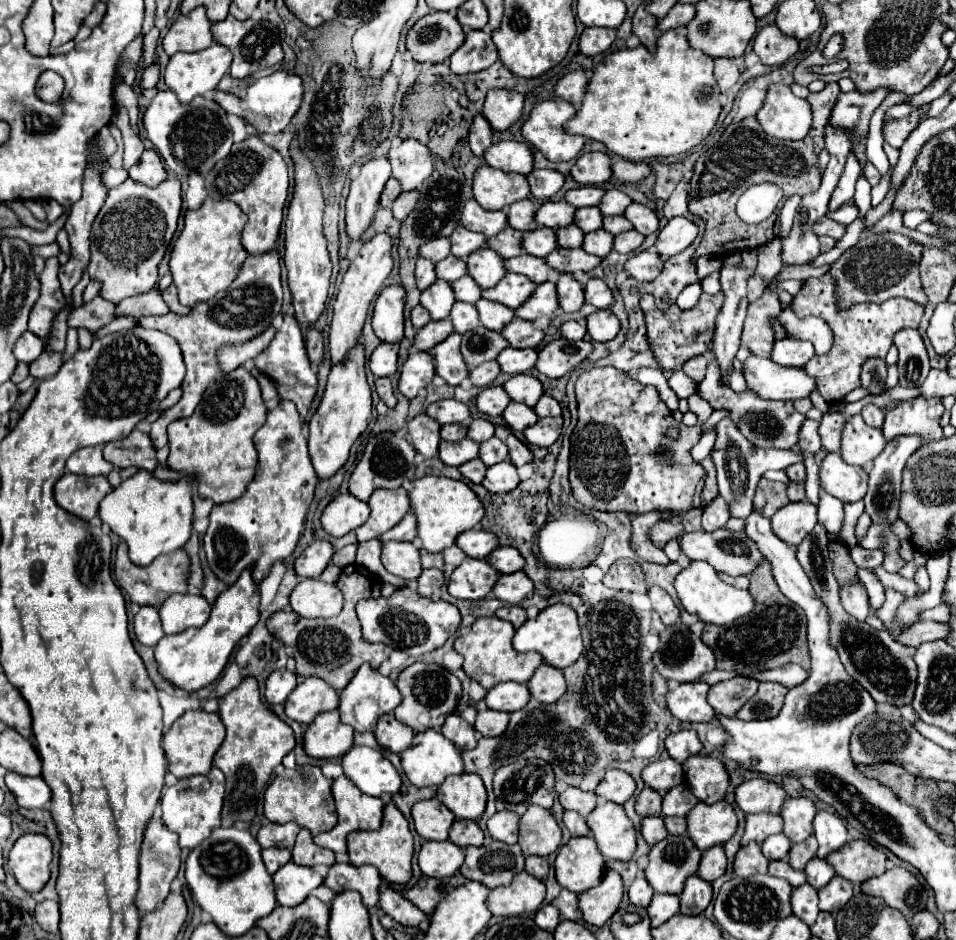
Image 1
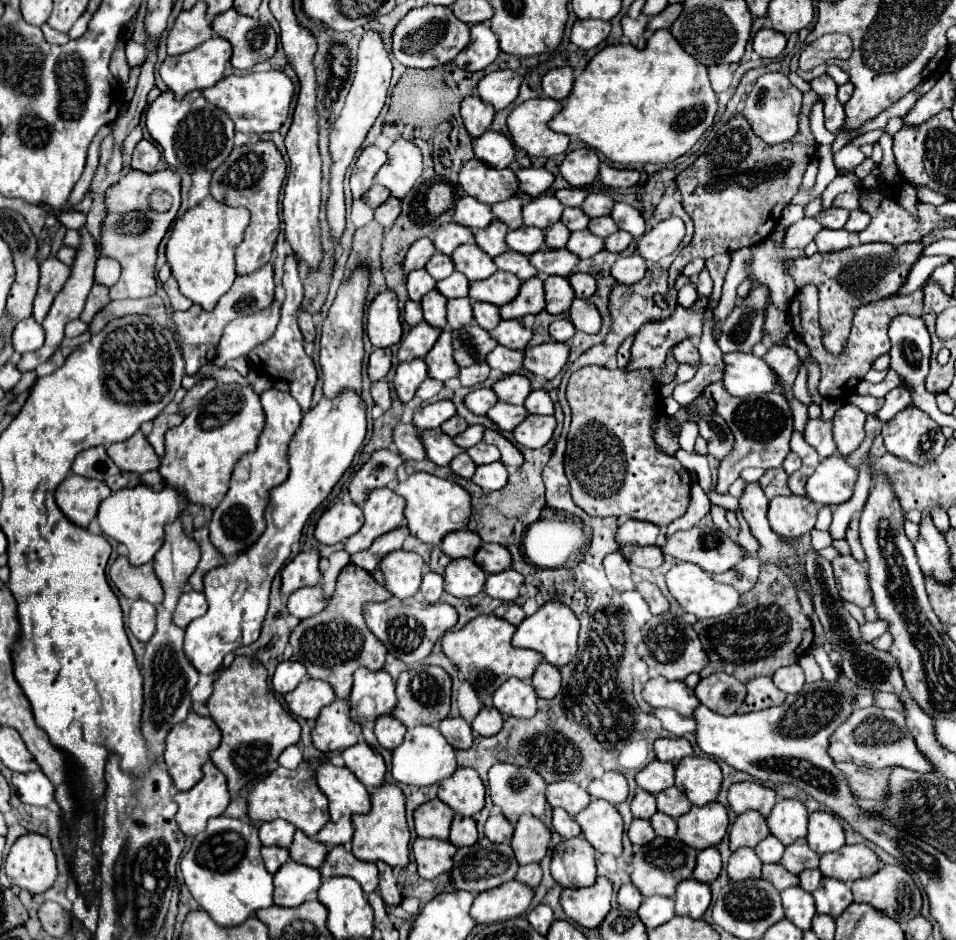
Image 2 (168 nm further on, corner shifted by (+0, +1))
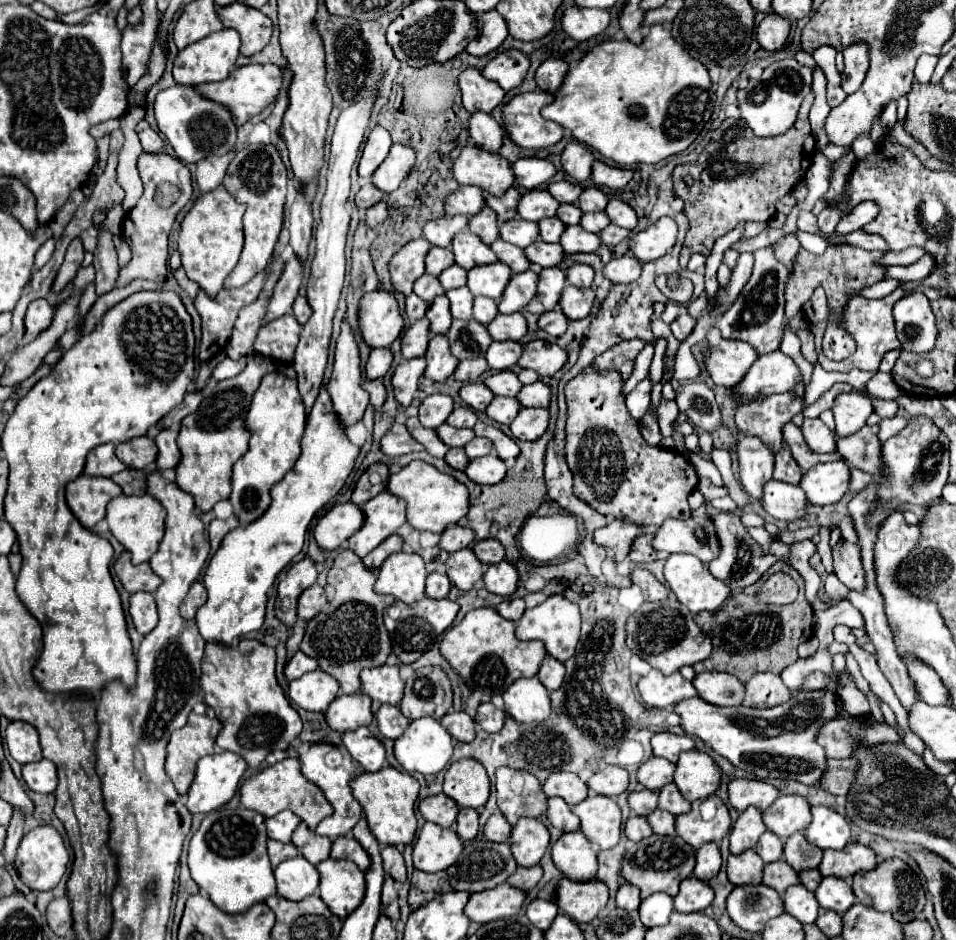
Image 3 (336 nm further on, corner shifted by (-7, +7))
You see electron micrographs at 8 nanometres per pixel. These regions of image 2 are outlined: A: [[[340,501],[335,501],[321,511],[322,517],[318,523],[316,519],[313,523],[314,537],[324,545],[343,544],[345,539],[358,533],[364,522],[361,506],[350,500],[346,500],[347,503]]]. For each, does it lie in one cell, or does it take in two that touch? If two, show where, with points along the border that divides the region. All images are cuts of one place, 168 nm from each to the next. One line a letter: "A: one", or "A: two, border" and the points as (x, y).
A: one

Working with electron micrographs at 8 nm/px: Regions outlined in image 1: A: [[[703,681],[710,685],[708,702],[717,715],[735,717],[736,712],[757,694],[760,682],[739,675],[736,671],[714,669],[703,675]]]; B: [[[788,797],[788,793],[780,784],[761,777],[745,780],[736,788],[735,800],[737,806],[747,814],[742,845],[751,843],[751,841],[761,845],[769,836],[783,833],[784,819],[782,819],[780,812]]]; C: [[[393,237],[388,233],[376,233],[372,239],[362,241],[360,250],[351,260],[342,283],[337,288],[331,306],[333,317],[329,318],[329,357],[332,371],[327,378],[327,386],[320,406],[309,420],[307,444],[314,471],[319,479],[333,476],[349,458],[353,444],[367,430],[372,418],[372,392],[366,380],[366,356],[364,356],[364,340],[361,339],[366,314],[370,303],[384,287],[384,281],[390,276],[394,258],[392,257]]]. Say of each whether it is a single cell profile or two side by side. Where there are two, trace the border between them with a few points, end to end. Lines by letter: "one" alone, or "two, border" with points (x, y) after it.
A: two, border (738, 676), (719, 681), (710, 686)
B: two, border (747, 814), (764, 810), (779, 815)
C: two, border (360, 338), (347, 352), (346, 357), (341, 362), (333, 365)

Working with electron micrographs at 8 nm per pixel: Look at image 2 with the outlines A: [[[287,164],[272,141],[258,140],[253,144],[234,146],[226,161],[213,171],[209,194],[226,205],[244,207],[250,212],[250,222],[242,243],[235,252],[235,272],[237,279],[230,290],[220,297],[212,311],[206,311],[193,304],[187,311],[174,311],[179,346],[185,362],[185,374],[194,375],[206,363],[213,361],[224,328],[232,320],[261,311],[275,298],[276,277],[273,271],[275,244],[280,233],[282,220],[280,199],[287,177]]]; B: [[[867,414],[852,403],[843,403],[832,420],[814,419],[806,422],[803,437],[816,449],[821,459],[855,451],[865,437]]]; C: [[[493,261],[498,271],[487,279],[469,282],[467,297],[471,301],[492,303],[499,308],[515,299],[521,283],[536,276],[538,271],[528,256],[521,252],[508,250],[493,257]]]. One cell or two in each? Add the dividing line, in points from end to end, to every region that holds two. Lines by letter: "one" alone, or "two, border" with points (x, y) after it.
A: two, border (271, 261), (262, 264), (251, 273), (237, 276)
B: two, border (831, 420), (831, 435), (837, 453)
C: two, border (498, 270), (501, 269), (513, 273), (522, 281)

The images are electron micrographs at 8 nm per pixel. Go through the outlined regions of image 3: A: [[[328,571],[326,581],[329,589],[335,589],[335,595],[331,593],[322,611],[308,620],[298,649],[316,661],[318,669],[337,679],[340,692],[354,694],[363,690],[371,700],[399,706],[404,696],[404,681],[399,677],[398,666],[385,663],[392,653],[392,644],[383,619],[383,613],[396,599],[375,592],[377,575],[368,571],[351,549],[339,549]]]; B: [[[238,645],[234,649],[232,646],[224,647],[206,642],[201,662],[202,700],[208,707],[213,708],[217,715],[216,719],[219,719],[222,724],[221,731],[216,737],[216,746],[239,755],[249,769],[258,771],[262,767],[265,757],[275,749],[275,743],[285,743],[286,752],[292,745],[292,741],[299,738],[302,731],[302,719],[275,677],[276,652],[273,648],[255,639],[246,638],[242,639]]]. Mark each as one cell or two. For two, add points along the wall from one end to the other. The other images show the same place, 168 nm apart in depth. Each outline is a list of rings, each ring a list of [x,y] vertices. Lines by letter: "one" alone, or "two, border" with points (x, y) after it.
A: two, border (386, 664), (365, 667), (359, 673), (362, 689)
B: one

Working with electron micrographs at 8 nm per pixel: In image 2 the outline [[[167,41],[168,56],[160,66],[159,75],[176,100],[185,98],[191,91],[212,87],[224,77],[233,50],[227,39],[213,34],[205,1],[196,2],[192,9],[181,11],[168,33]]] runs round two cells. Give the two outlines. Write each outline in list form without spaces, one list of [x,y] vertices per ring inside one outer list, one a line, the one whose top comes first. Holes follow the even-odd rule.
[[[205,1],[196,2],[190,10],[182,10],[168,33],[168,56],[181,55],[211,39],[213,29],[207,18]]]
[[[213,35],[211,39],[204,41],[191,51],[181,53],[181,55],[167,56],[160,66],[159,75],[176,100],[181,100],[191,91],[207,89],[220,82],[220,79],[224,77],[232,52],[232,46],[227,39]]]

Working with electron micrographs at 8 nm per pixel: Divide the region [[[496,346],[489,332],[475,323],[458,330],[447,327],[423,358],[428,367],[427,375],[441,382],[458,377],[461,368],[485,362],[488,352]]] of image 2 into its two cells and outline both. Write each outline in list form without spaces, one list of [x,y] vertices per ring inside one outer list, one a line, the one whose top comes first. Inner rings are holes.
[[[475,323],[451,332],[453,358],[460,368],[485,362],[488,352],[497,346],[489,332]]]
[[[449,327],[440,332],[436,343],[423,359],[428,367],[427,375],[430,379],[445,382],[458,377],[461,368],[453,358],[452,332]]]

